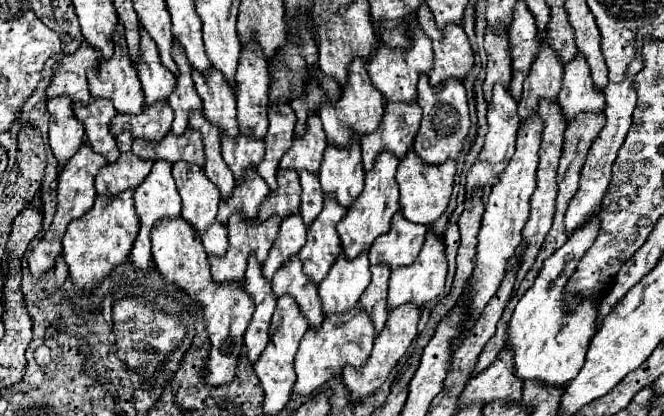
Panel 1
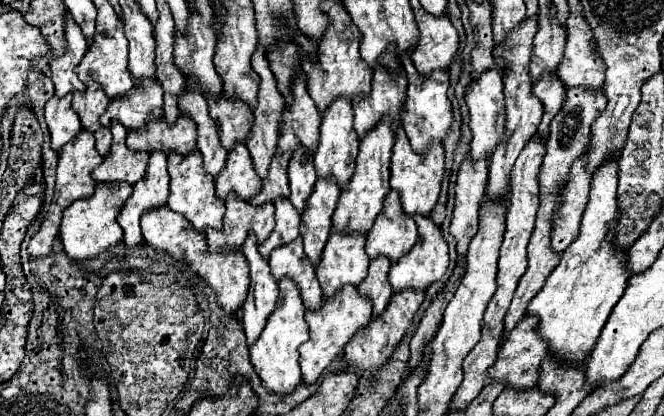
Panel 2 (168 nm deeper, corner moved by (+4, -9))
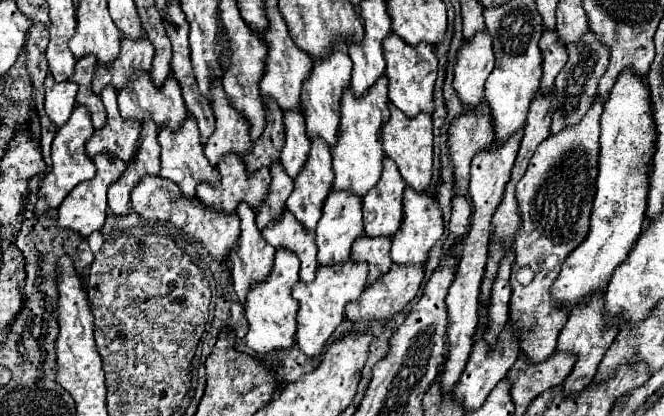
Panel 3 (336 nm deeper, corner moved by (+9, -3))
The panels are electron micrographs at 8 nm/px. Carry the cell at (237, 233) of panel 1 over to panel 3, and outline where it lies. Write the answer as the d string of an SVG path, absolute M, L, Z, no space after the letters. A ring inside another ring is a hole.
M226 154L218 162L220 170L220 184L210 186L208 182L200 182L196 196L206 204L214 206L218 210L234 212L238 202L248 202L252 208L258 208L264 196L268 194L270 186L270 170L260 168L252 174L248 174L244 162L238 154Z

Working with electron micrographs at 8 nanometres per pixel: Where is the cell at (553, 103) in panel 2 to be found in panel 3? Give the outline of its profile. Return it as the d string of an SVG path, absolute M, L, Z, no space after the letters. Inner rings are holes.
M544 30L542 38L540 38L540 50L542 50L542 70L544 76L540 80L540 88L542 92L550 92L554 88L554 78L558 76L558 72L564 68L568 54L566 48L562 44L562 40L558 40L558 32L556 30Z

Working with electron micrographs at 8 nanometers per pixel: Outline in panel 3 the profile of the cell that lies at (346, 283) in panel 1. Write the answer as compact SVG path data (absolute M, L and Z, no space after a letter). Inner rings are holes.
M330 190L322 218L318 220L316 228L316 244L318 244L318 262L332 264L344 262L350 258L350 248L358 236L362 236L362 198L358 198L352 190Z

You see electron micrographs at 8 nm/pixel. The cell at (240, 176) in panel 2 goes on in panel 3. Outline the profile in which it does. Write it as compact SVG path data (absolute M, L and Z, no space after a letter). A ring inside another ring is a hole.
M216 78L216 82L212 84L214 86L210 86L210 100L216 118L216 128L204 146L204 154L210 160L210 164L216 166L216 162L220 162L220 158L230 152L238 156L246 154L246 150L250 150L252 138L250 138L250 124L228 102L222 90L222 82Z

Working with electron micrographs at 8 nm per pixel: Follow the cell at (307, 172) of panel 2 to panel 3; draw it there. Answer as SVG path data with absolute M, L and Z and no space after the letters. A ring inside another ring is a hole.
M286 110L284 112L284 146L280 152L280 162L284 164L284 170L288 176L296 176L300 168L304 166L310 150L310 140L306 136L304 118L298 110Z

